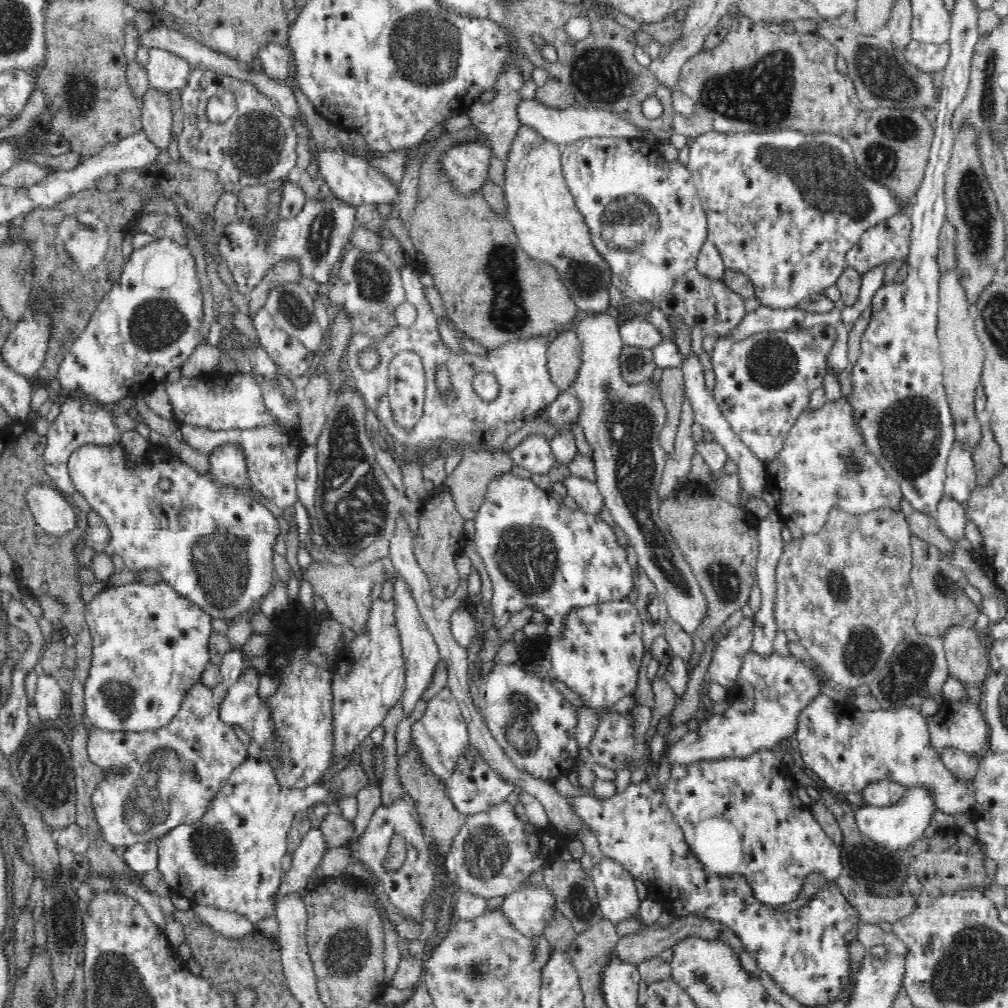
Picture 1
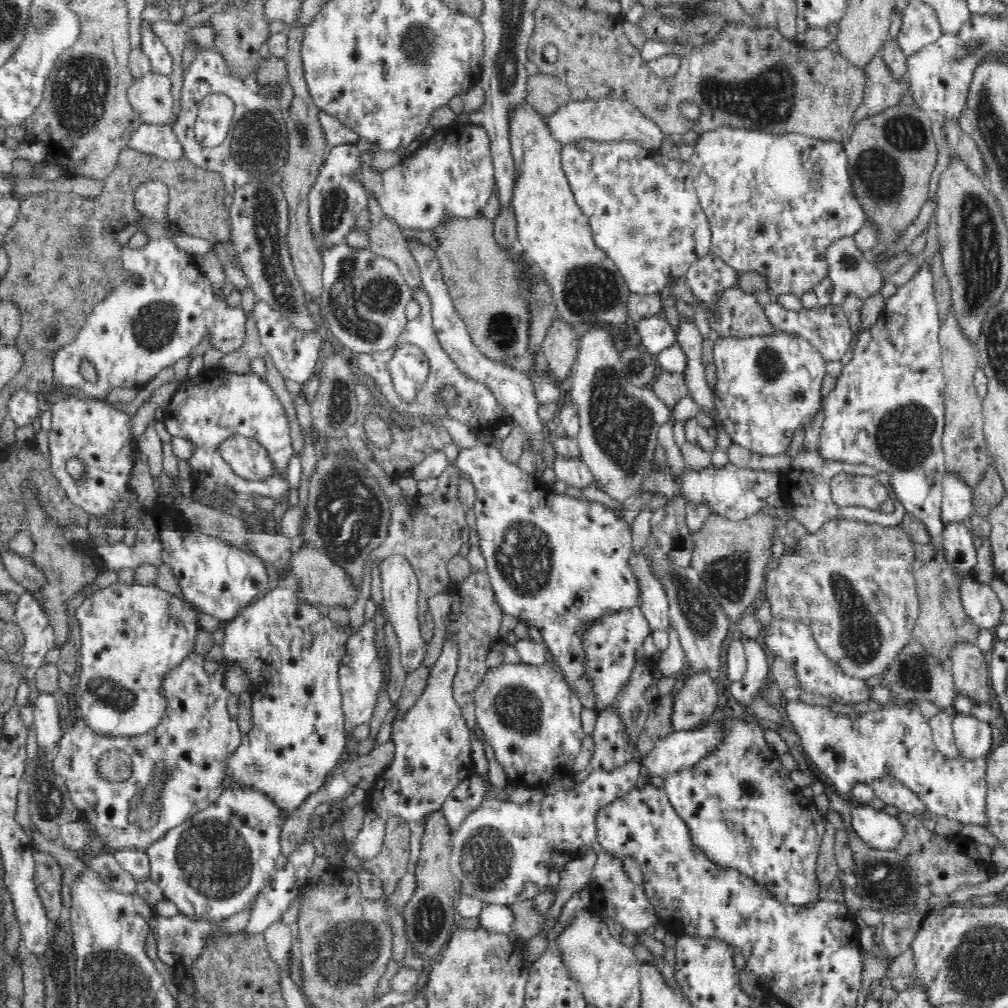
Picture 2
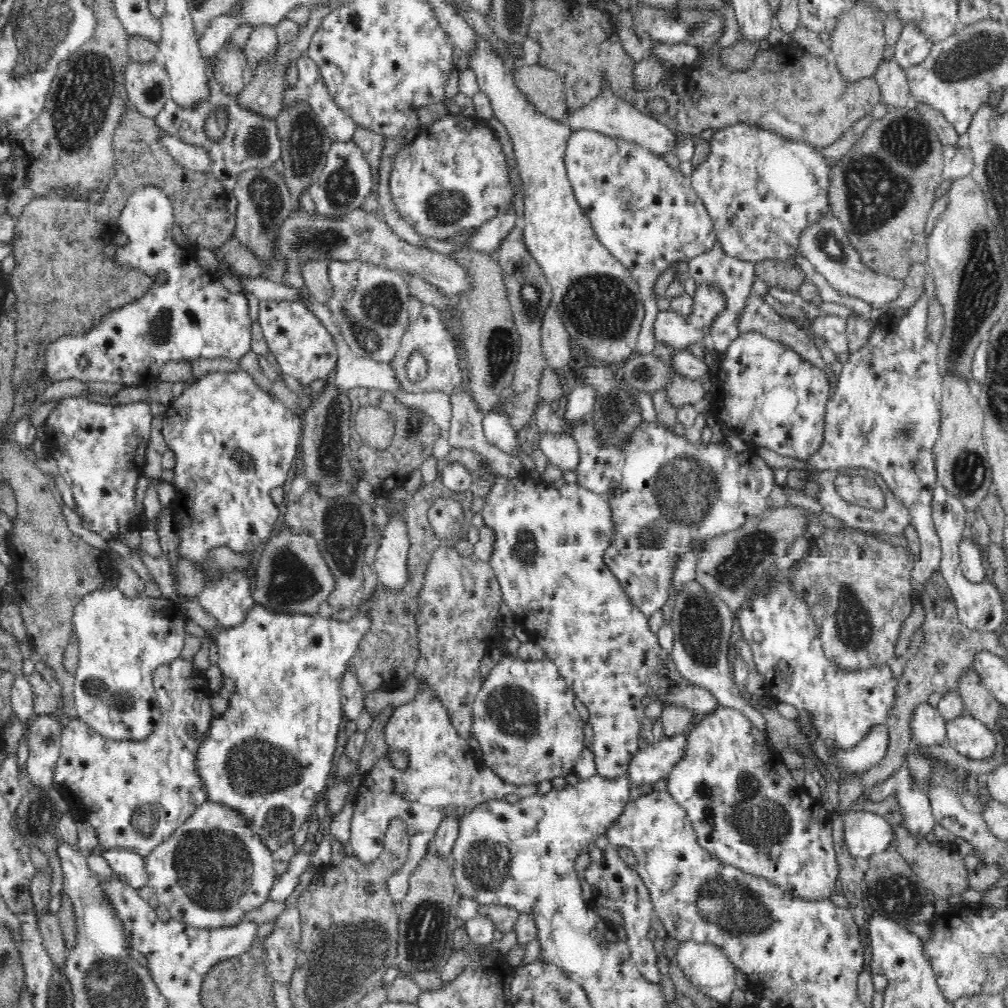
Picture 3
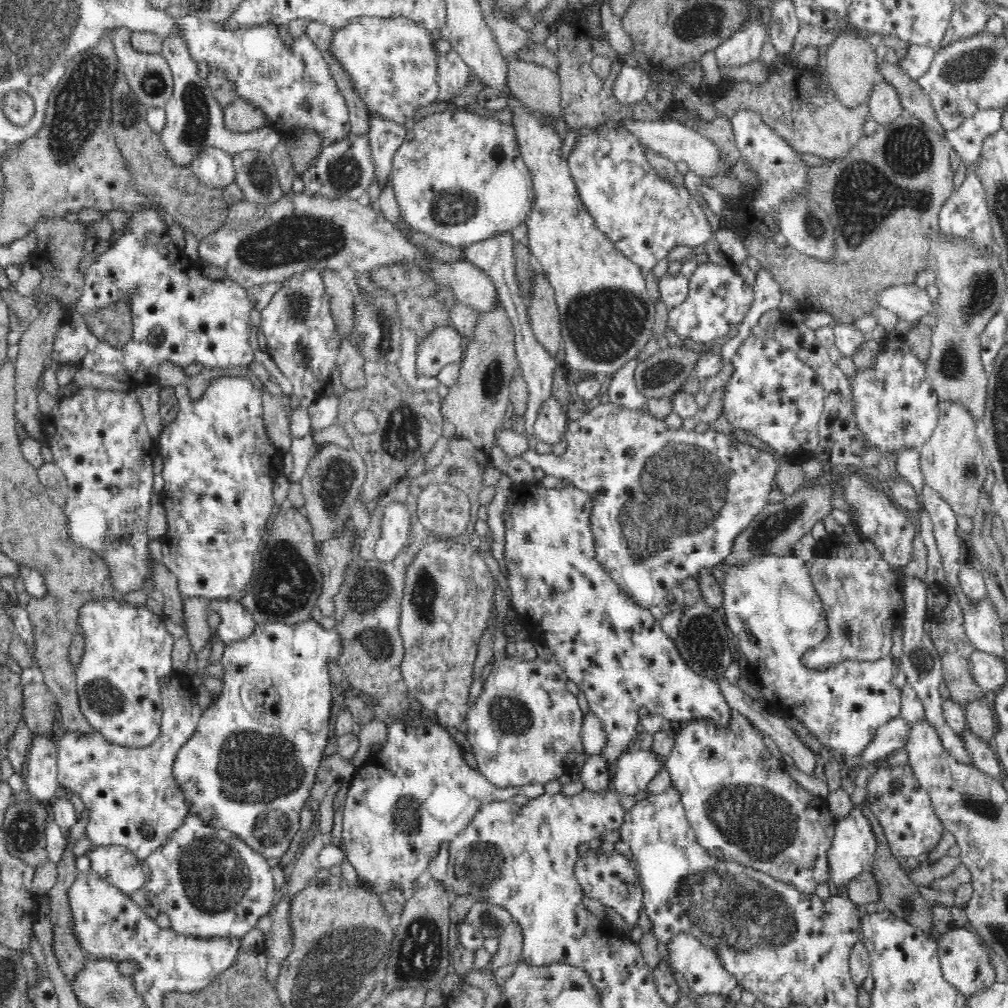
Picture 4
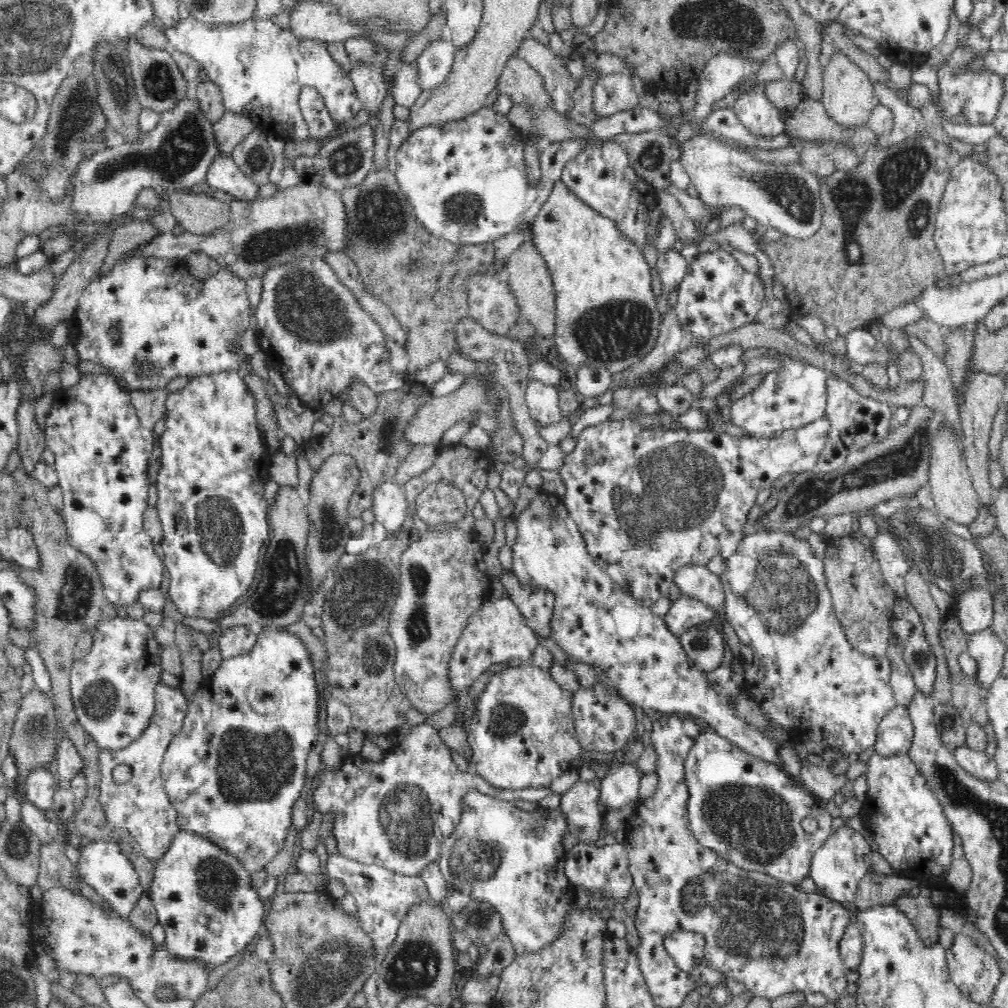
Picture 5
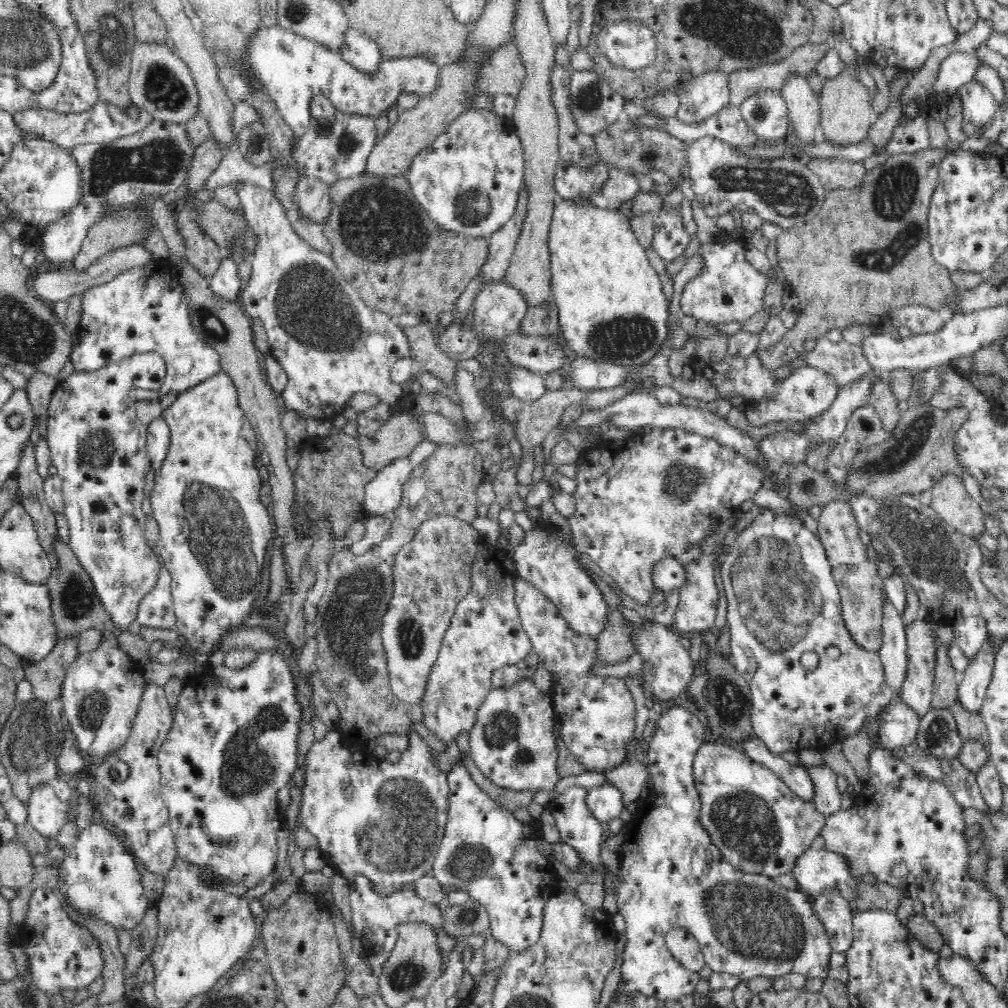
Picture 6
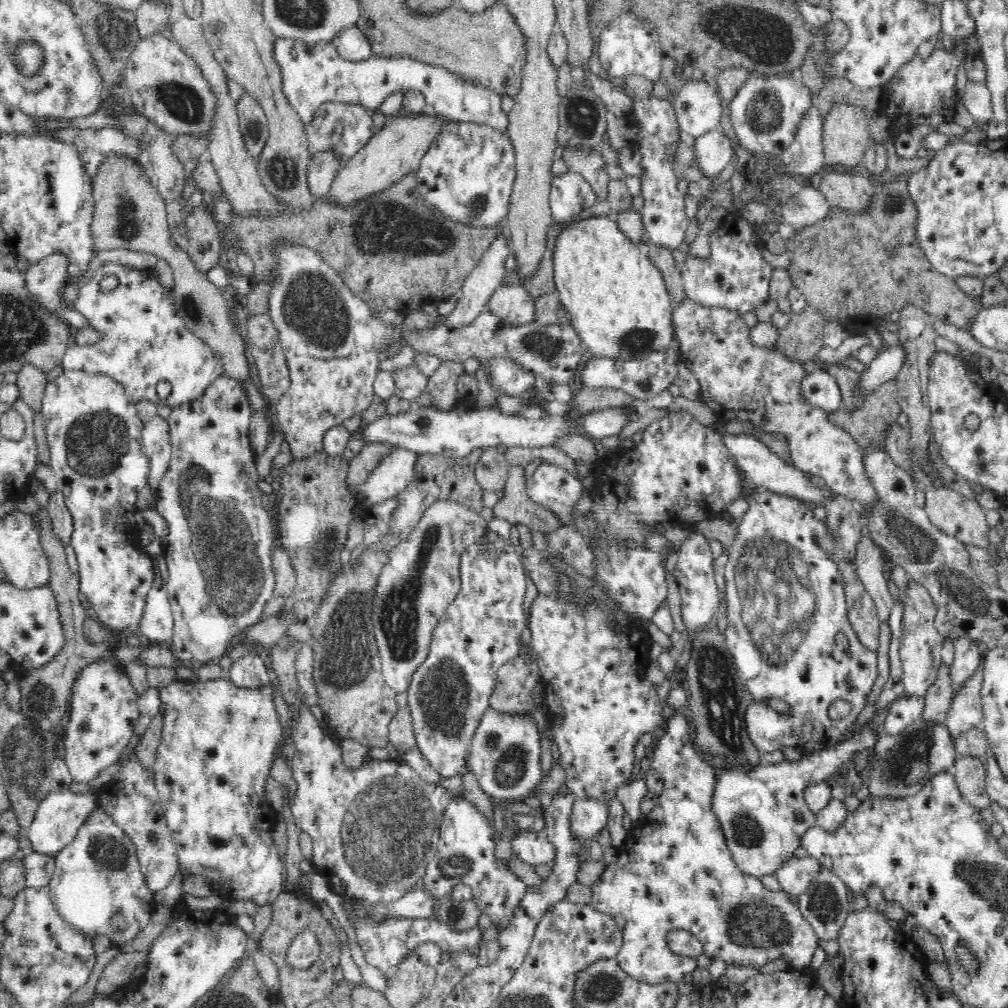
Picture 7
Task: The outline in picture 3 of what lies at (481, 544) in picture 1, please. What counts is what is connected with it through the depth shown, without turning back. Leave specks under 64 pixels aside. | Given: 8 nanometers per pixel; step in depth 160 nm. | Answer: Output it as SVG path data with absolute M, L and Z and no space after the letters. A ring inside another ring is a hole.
M482 461L482 465L477 472L478 476L488 475L488 477L494 477L494 486L492 486L490 494L486 494L483 497L484 508L481 515L485 525L490 526L496 532L496 543L494 544L494 551L492 552L490 562L501 589L502 600L510 607L510 610L526 632L538 640L540 647L544 650L544 658L556 664L560 674L575 693L575 697L578 697L587 706L589 712L588 721L591 723L594 733L594 741L591 749L595 754L594 761L596 761L598 774L602 778L609 780L620 778L620 776L624 777L627 774L628 763L638 750L638 738L640 738L642 718L645 716L645 708L642 707L642 696L658 702L663 708L670 706L674 709L689 712L696 719L701 719L703 716L715 712L716 708L720 707L719 700L716 699L716 695L712 694L712 691L708 690L708 687L682 677L682 673L678 671L674 658L671 656L671 652L661 646L657 633L654 633L650 629L648 616L644 615L640 609L632 605L632 601L626 595L624 588L622 588L618 580L612 575L610 569L604 565L604 550L608 548L610 538L612 538L612 521L610 521L612 511L610 511L609 502L605 496L588 491L578 483L553 486L552 484L546 484L541 478L526 478L525 480L518 477L512 478L512 480L504 480L504 478L491 474L489 472L489 466L485 464L485 461Z

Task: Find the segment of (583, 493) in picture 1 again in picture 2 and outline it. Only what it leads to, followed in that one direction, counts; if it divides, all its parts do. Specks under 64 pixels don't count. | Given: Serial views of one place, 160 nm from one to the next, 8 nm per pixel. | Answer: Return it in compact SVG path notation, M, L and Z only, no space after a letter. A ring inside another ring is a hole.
M556 453L552 464L558 480L564 480L566 484L580 489L592 485L591 480L594 479L592 471L581 456Z

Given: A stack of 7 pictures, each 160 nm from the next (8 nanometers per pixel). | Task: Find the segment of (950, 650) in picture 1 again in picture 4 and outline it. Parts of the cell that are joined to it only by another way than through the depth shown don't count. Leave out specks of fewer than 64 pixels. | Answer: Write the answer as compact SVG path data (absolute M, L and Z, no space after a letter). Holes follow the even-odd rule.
M985 697L970 702L965 708L969 731L982 742L990 744L995 735L994 714Z

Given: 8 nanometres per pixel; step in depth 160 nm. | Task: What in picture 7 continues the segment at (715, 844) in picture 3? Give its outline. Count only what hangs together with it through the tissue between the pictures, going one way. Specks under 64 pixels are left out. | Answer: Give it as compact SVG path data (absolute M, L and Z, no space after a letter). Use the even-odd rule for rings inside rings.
M881 719L866 722L866 724L858 726L852 734L846 734L844 738L806 750L798 762L784 759L780 763L763 763L752 768L750 772L714 768L716 769L716 786L714 786L712 811L718 815L720 825L724 829L724 838L726 838L728 849L743 873L761 879L766 874L774 874L775 870L794 857L794 851L799 848L800 835L817 826L816 814L812 814L806 804L806 788L810 784L823 782L827 775L841 772L844 764L850 764L854 758L860 756L860 752L872 748L879 739L881 729Z

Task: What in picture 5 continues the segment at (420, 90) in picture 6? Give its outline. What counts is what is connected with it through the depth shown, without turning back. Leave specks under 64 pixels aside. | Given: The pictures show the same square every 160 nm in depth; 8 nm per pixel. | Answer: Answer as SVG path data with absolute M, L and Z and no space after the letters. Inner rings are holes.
M190 16L180 20L176 29L166 32L171 51L186 54L203 66L210 81L219 87L227 112L247 117L256 128L260 127L268 135L281 137L286 142L308 138L309 129L299 106L301 90L304 88L312 87L320 92L334 121L352 120L360 114L360 110L365 109L349 72L334 60L328 45L321 41L300 39L289 29L280 28L268 18L212 26ZM448 36L422 50L422 54L416 60L418 86L425 88L433 83L439 83L446 75L447 63L454 58L457 50Z

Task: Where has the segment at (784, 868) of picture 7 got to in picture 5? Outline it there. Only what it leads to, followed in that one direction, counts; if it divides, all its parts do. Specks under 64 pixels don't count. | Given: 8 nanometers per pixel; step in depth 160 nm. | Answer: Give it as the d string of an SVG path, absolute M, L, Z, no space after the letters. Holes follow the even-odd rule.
M843 825L809 858L808 878L816 884L817 893L838 903L856 898L860 880L872 869L873 853L866 838L856 829Z

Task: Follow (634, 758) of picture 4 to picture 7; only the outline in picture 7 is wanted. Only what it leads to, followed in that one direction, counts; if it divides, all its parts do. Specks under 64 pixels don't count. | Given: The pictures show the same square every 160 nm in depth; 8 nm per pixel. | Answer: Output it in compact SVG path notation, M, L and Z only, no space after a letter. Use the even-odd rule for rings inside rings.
M574 801L569 810L569 832L578 842L590 844L599 830L607 826L610 804L598 801Z

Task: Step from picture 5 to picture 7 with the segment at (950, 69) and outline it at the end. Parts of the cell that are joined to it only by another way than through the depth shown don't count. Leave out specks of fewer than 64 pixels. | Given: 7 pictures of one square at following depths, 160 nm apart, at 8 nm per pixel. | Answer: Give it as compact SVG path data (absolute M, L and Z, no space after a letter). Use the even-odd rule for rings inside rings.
M969 80L964 86L962 105L980 125L985 125L993 118L993 103L989 88L982 82Z

